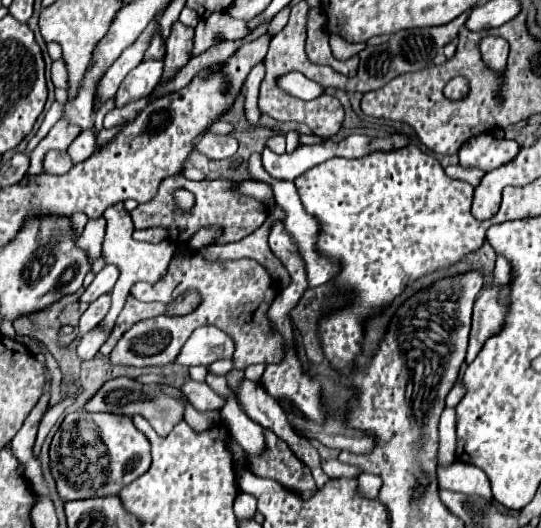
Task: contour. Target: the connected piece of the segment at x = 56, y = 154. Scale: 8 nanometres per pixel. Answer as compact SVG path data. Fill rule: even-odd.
M49 151L43 159L43 171L53 175L63 175L73 167L69 155L65 151Z

